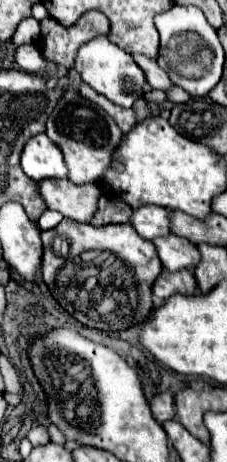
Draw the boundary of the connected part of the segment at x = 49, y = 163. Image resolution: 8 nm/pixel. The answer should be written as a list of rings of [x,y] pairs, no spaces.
[[[36,134],[26,142],[20,164],[22,164],[24,174],[36,182],[44,178],[64,178],[66,176],[62,152],[58,150],[54,142],[48,140],[46,134]]]

